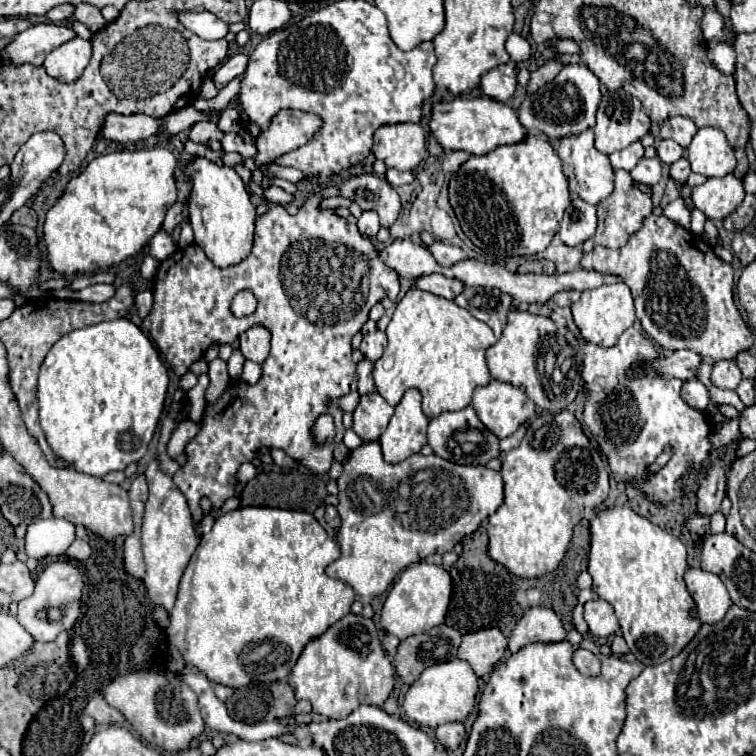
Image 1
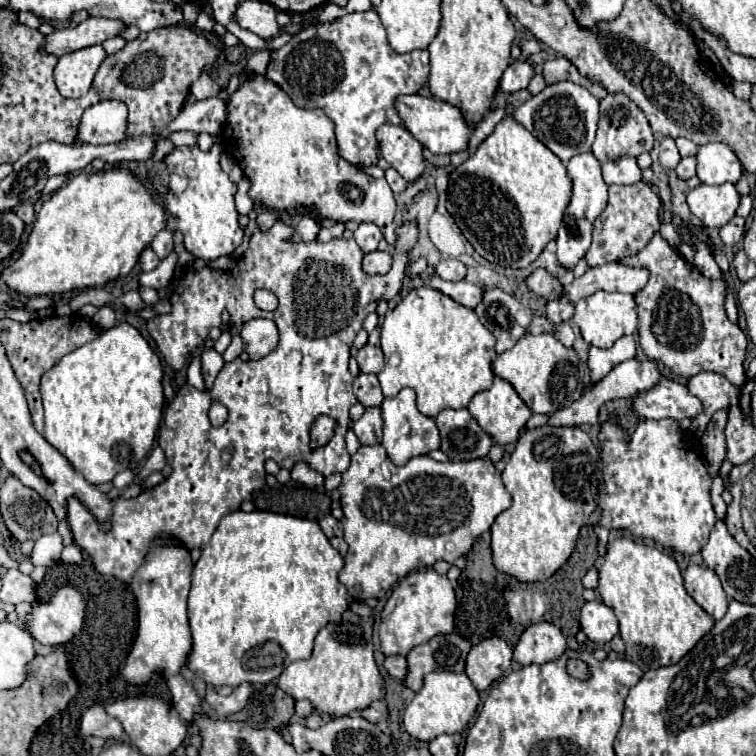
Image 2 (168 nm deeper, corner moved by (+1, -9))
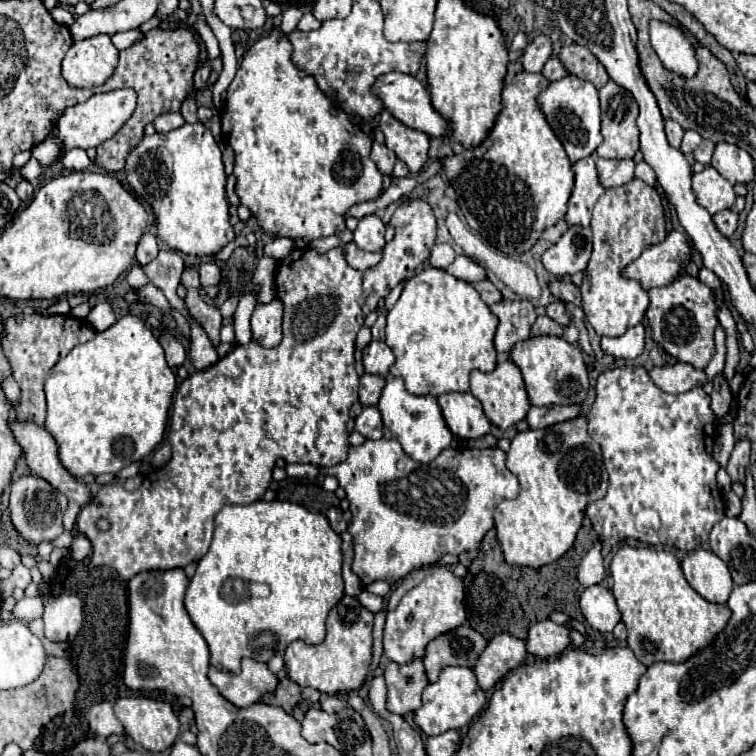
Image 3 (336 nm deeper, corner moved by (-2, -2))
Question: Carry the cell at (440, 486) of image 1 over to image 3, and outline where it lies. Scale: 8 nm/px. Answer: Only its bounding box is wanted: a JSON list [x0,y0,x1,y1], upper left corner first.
[325,438,519,586]

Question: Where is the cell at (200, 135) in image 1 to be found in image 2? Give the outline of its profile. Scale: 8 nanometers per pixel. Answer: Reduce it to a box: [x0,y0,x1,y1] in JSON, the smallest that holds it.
[168,131,196,145]

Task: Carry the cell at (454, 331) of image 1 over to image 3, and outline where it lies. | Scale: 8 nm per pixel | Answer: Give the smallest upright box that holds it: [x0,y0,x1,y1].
[385,266,497,396]

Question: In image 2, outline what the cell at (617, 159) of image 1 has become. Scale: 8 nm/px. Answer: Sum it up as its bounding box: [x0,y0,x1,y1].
[602,157,642,185]

